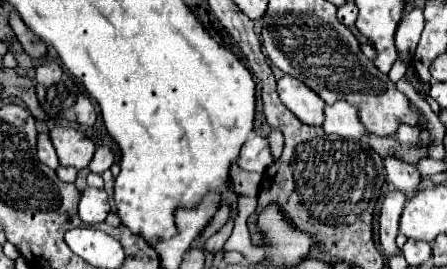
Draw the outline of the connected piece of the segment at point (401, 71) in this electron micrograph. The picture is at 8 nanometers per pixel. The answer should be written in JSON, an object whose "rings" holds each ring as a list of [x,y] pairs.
{"rings":[[[401,57],[393,63],[393,67],[391,67],[391,71],[389,71],[389,79],[393,81],[393,83],[397,83],[403,75],[405,75],[405,71],[407,71],[407,61],[403,61]]]}

